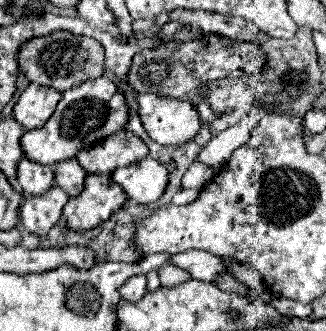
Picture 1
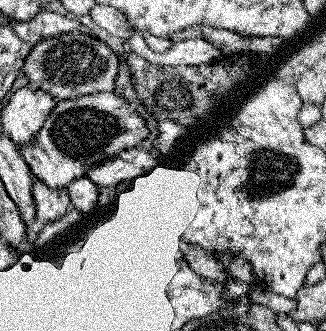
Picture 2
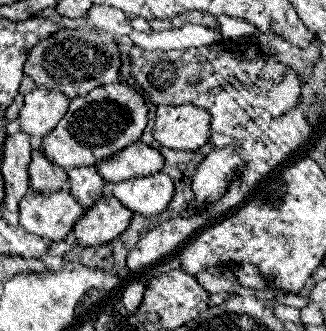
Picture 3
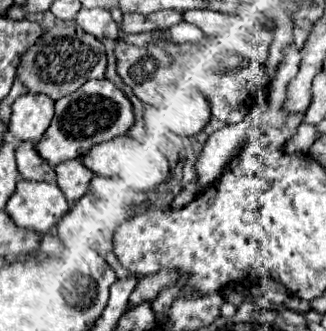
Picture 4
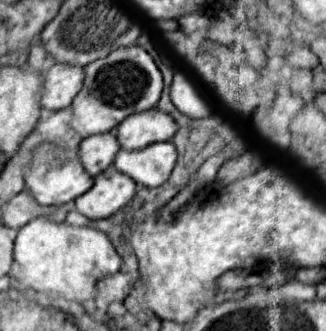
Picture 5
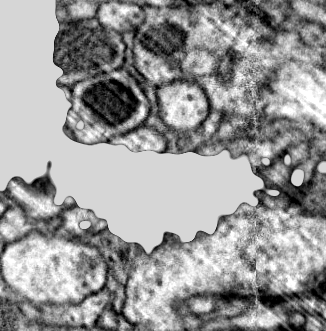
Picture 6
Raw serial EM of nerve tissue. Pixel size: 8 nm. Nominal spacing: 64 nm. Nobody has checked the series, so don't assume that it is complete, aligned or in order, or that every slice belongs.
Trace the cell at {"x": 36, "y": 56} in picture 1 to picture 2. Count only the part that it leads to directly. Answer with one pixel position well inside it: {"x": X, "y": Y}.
{"x": 71, "y": 66}

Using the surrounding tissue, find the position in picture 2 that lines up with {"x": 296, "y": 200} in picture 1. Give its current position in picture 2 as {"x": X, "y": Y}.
{"x": 284, "y": 175}

